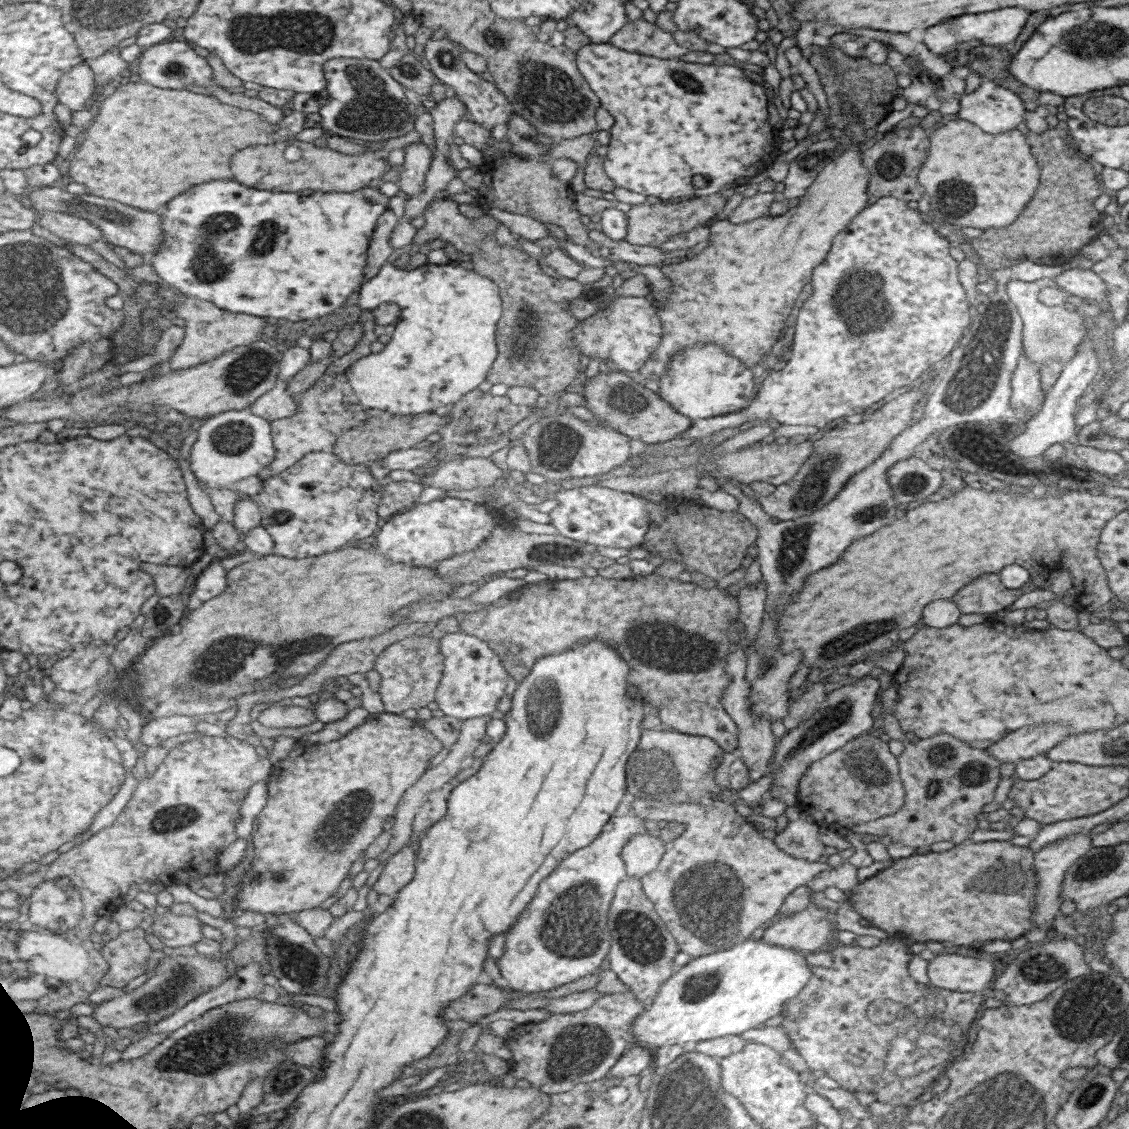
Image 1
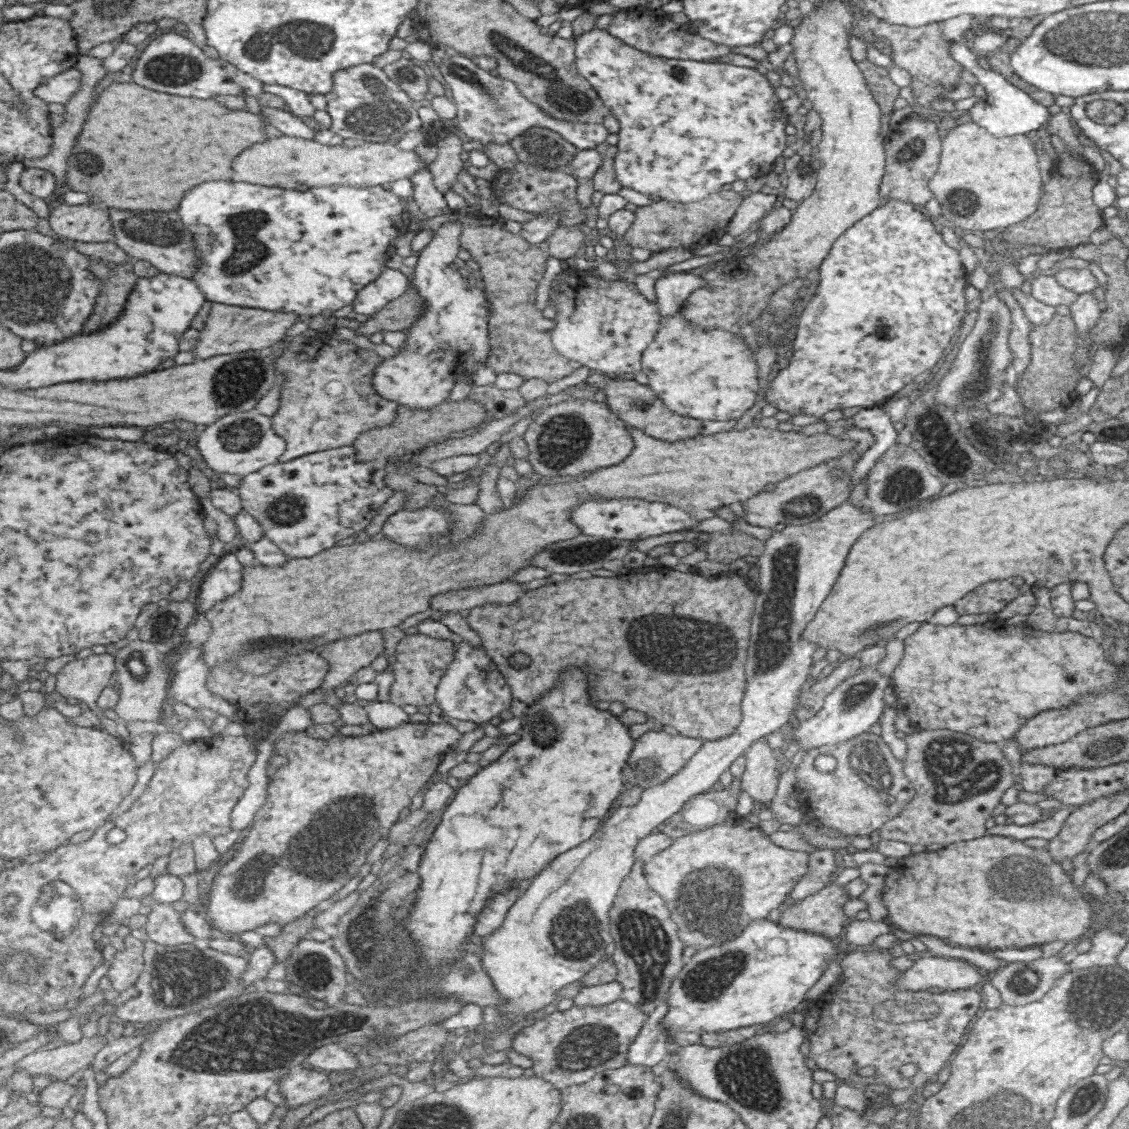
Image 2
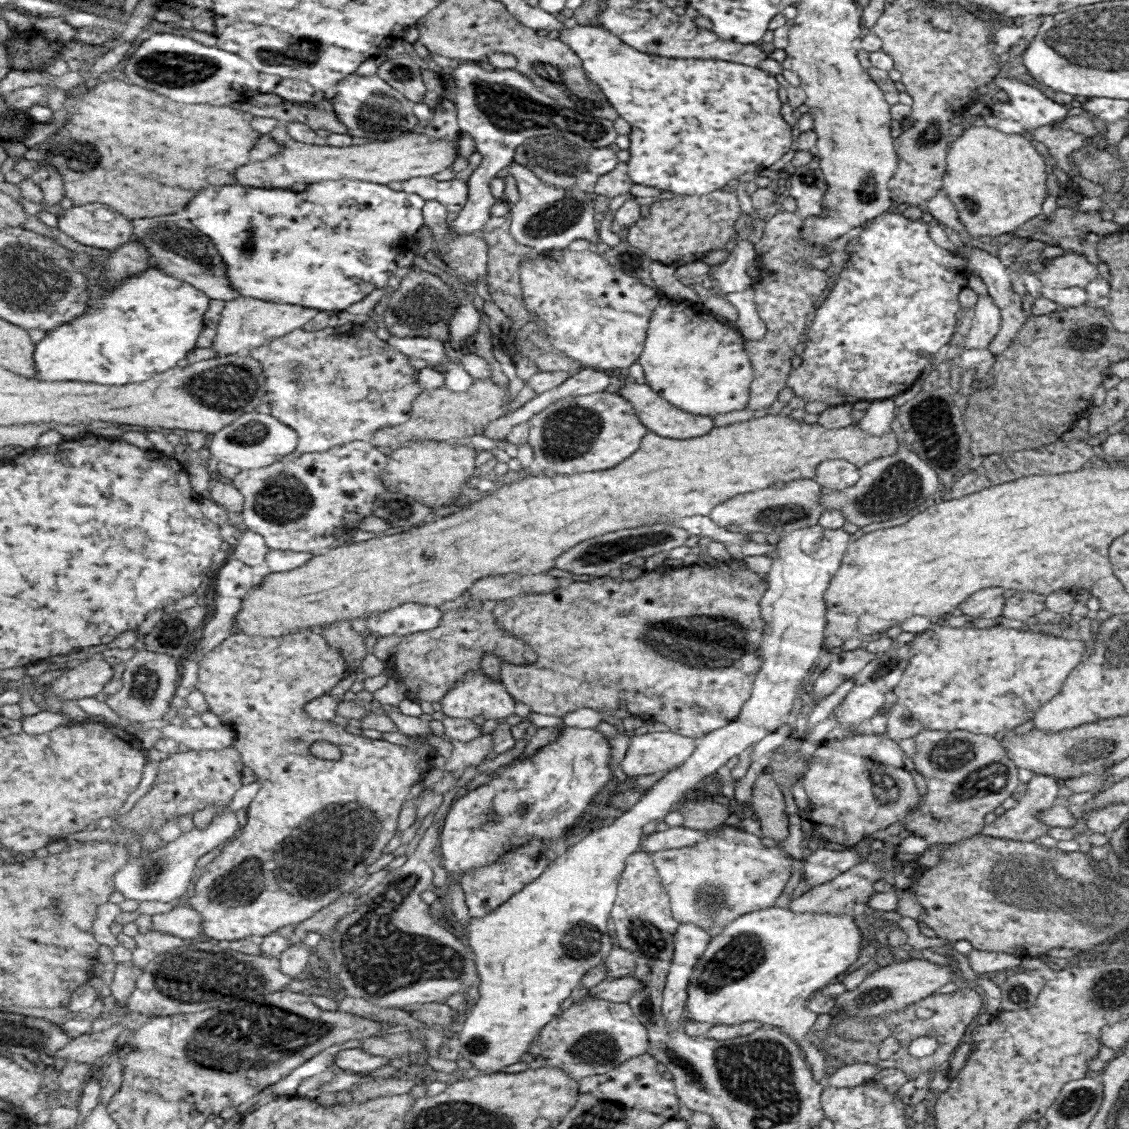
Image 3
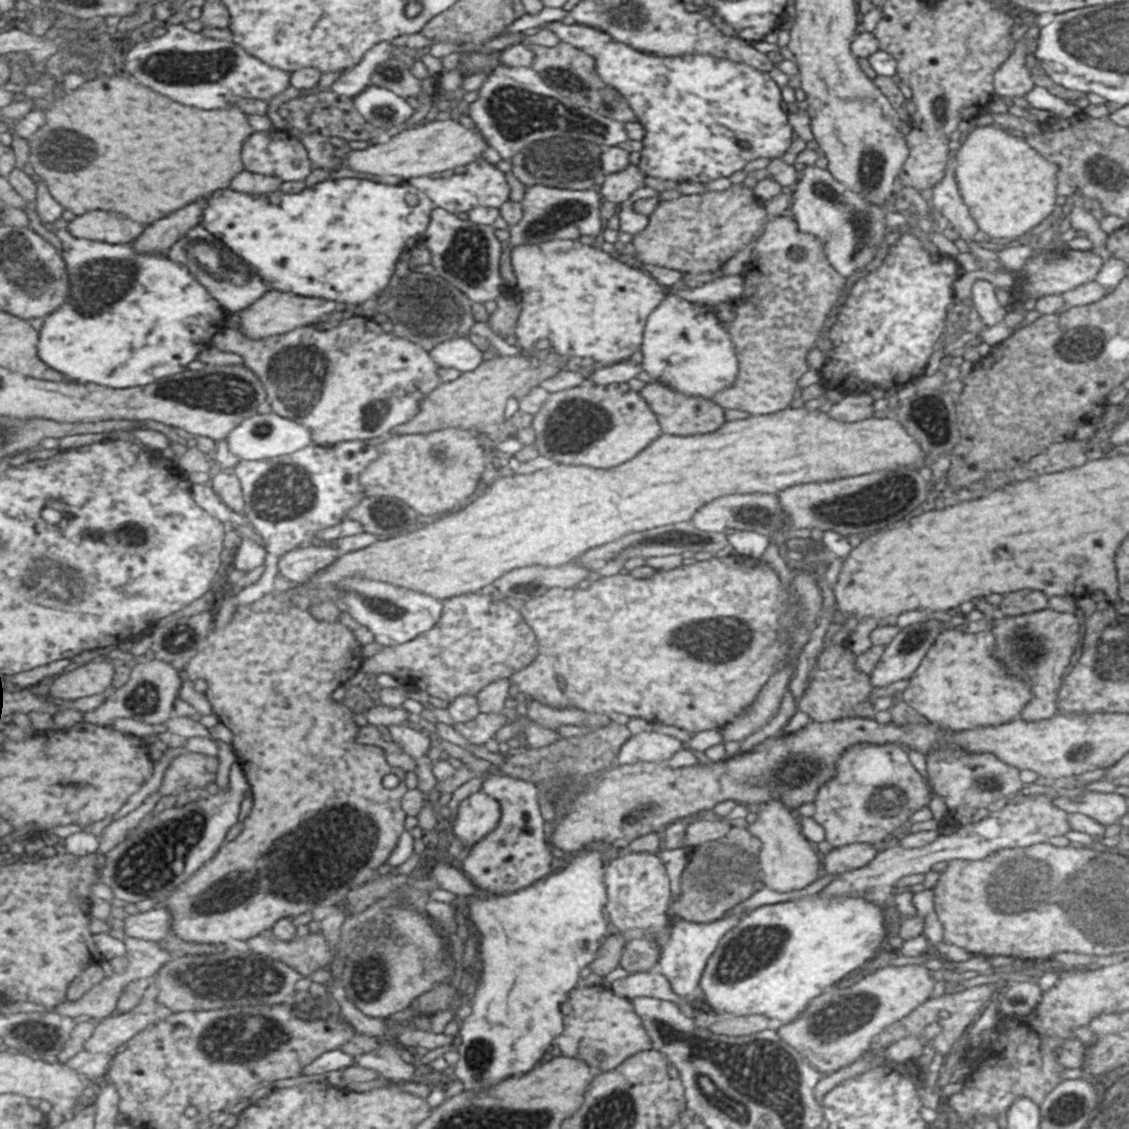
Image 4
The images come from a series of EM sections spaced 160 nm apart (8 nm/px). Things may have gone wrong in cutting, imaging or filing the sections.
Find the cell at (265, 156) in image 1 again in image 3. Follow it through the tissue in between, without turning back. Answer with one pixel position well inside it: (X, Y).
(417, 154)

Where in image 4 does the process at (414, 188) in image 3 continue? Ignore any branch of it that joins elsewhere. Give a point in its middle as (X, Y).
(483, 185)

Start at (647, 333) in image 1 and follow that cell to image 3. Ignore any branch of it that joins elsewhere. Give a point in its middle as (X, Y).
(594, 314)

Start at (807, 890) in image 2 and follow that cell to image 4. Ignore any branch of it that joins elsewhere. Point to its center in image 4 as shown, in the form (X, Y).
(843, 859)

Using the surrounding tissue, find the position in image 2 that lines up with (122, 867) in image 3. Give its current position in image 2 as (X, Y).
(122, 867)

